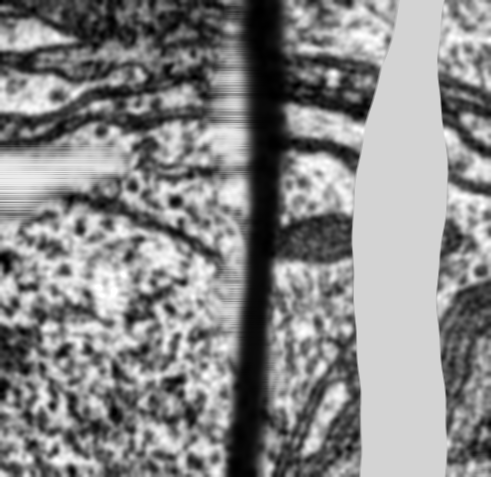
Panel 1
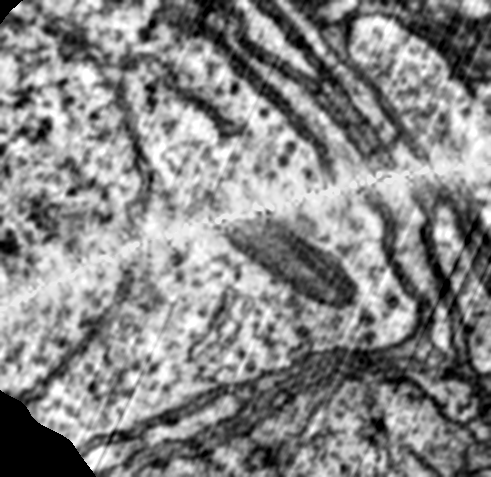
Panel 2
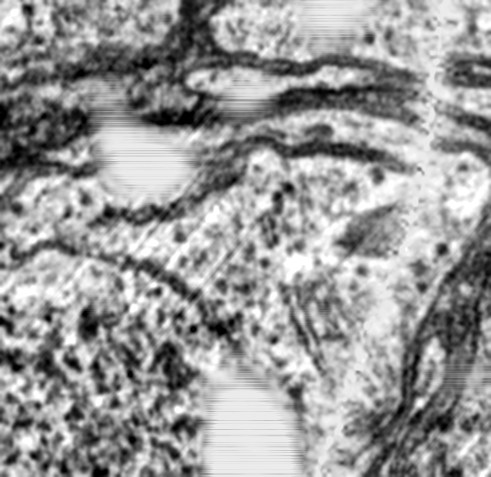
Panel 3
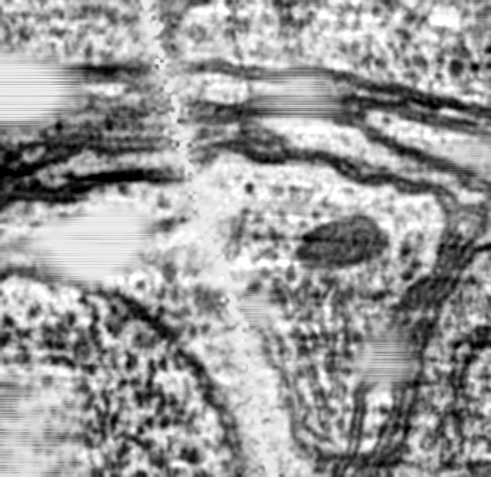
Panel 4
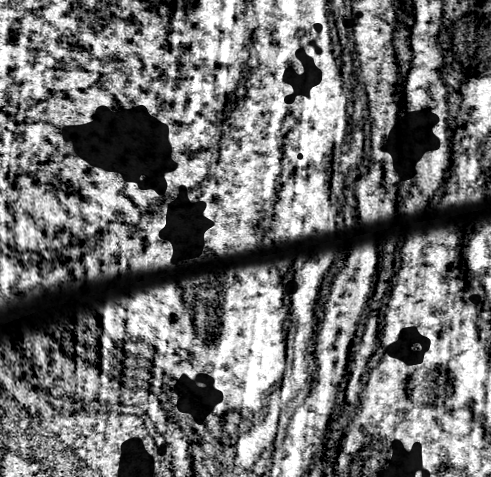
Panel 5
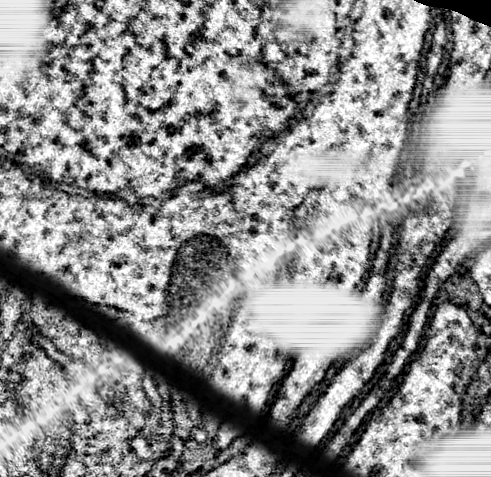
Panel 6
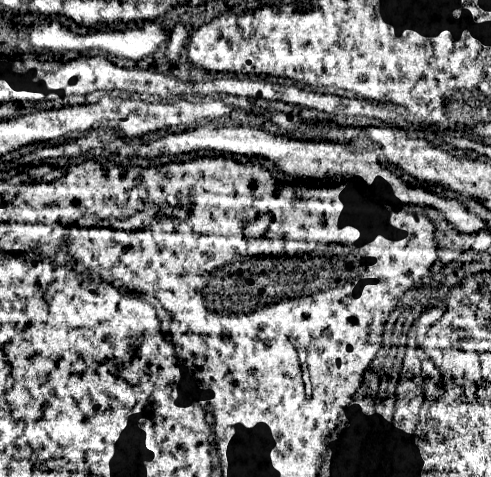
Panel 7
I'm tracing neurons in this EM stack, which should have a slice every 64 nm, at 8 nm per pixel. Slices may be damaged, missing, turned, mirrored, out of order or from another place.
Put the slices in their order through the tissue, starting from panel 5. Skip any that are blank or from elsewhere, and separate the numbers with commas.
5, 6, 7, 2, 1, 4, 3

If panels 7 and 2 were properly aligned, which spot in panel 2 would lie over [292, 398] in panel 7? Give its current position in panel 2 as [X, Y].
[191, 336]

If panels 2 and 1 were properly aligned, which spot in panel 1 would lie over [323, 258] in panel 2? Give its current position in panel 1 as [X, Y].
[310, 222]

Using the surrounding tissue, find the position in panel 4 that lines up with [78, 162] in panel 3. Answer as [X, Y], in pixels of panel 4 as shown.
[55, 185]

